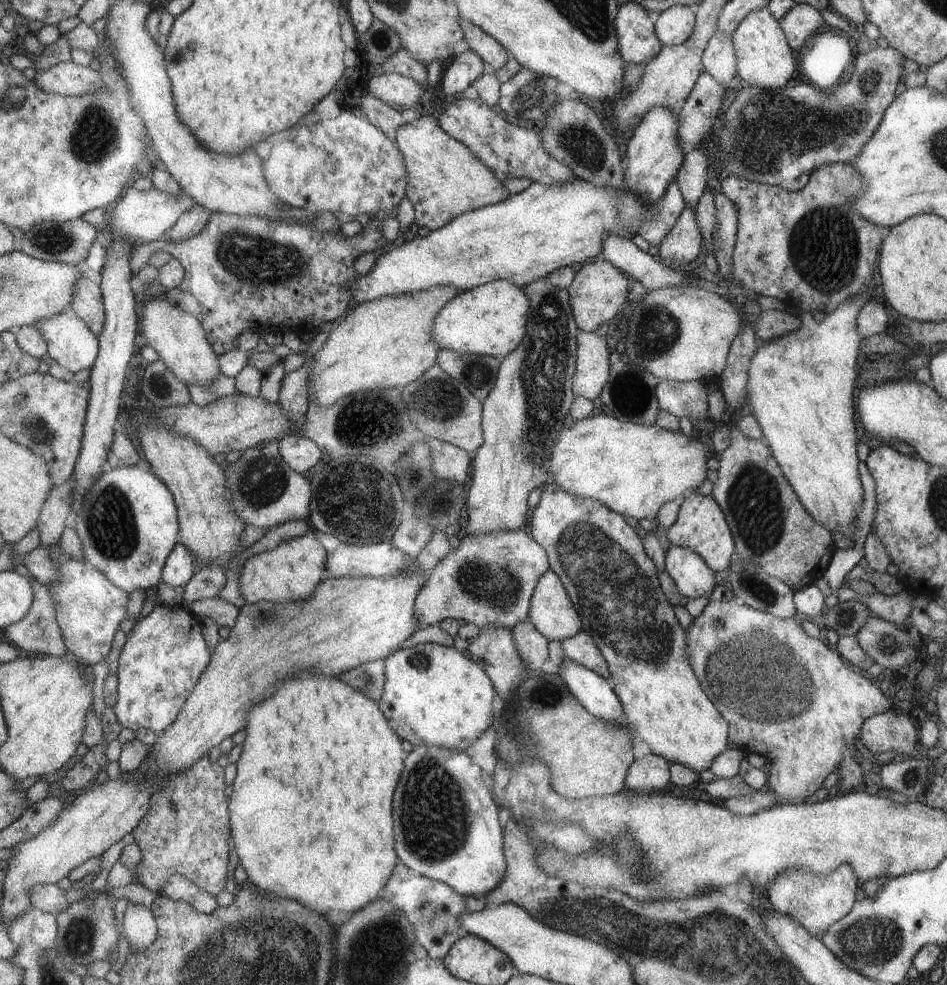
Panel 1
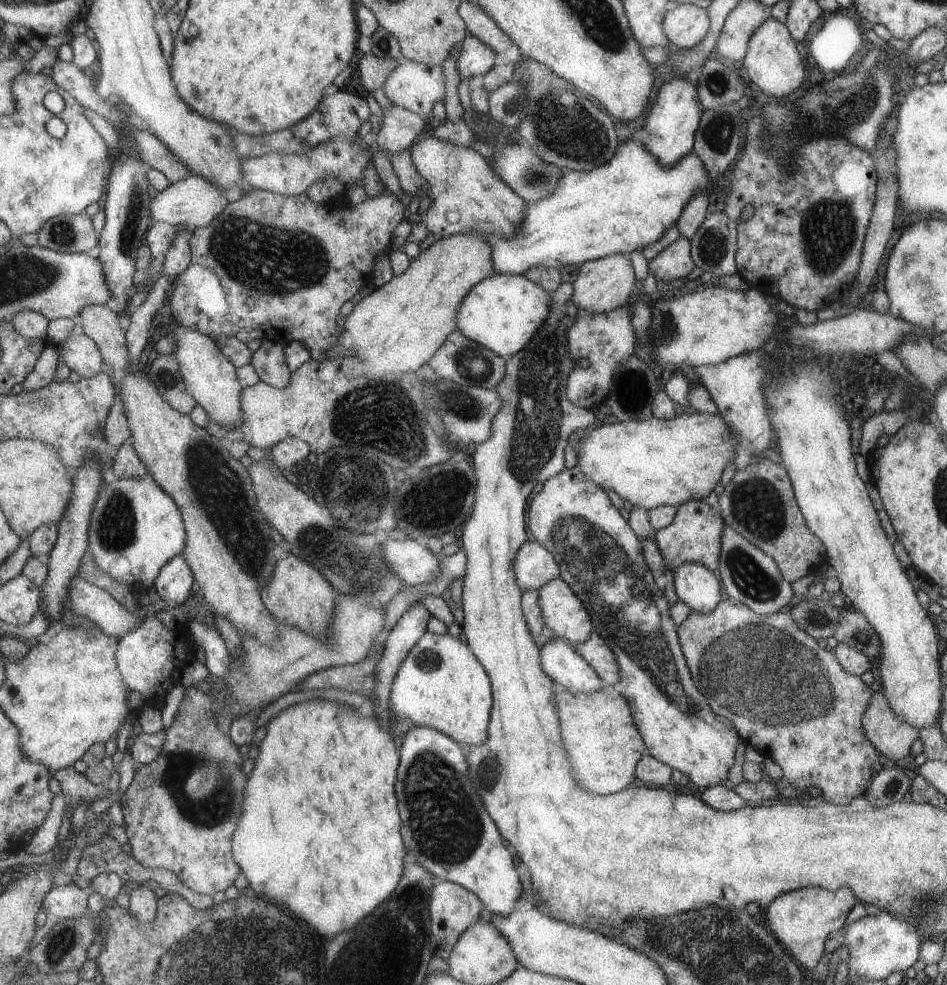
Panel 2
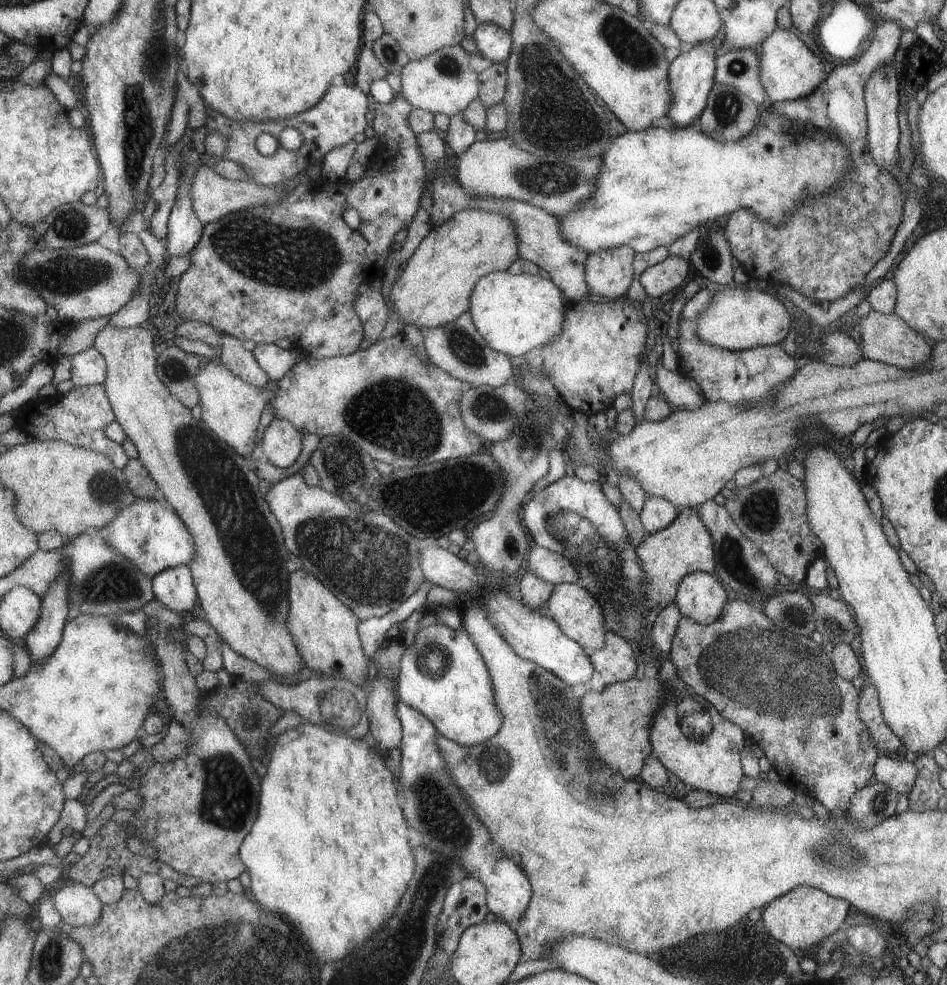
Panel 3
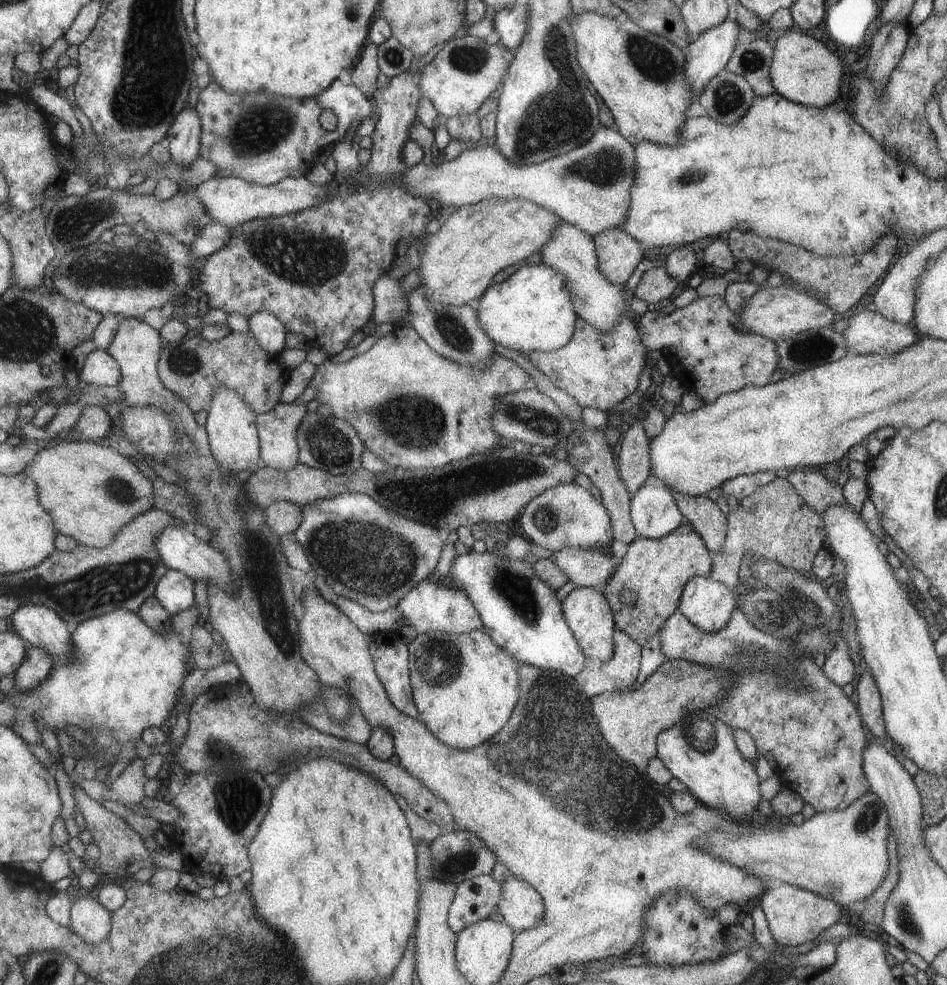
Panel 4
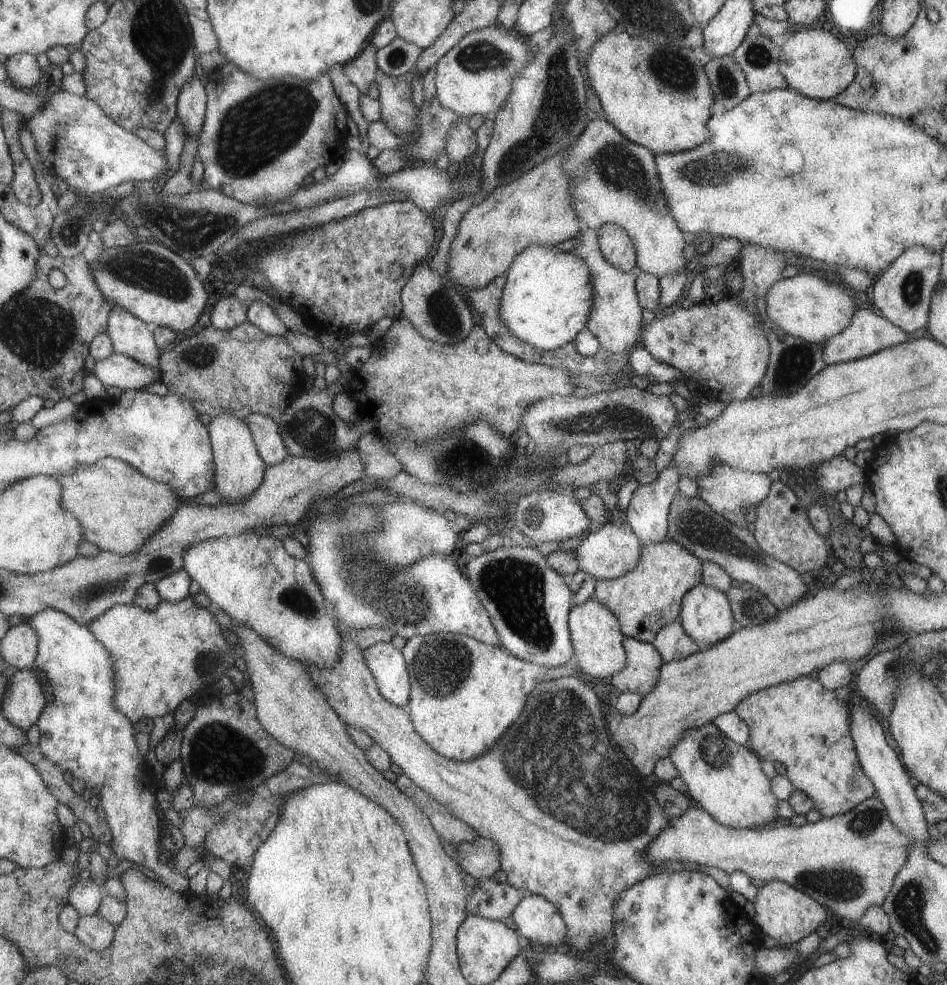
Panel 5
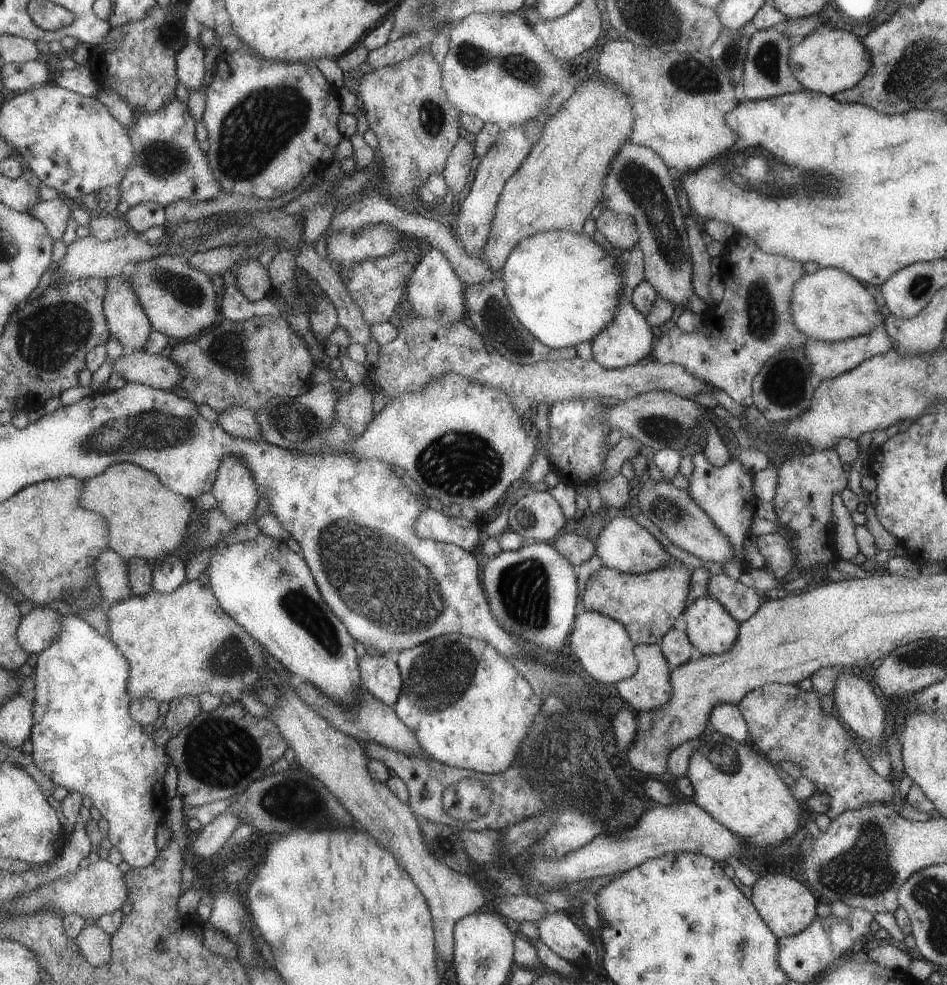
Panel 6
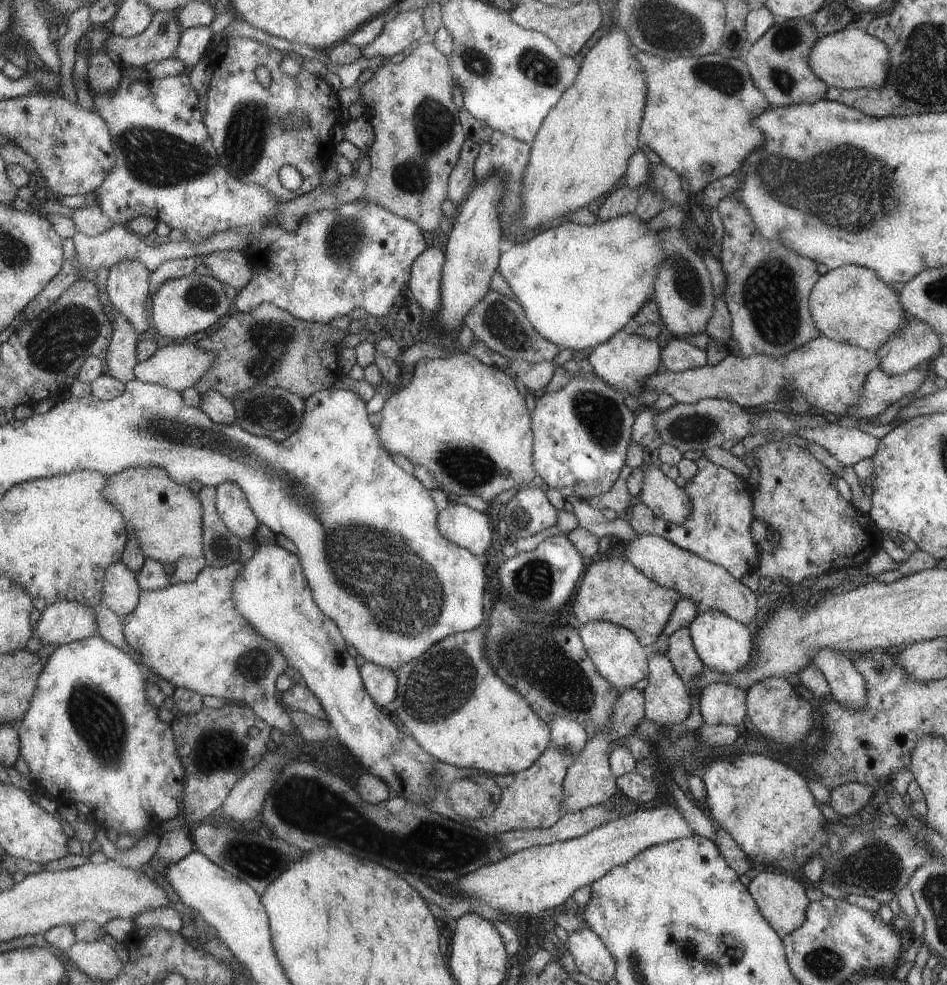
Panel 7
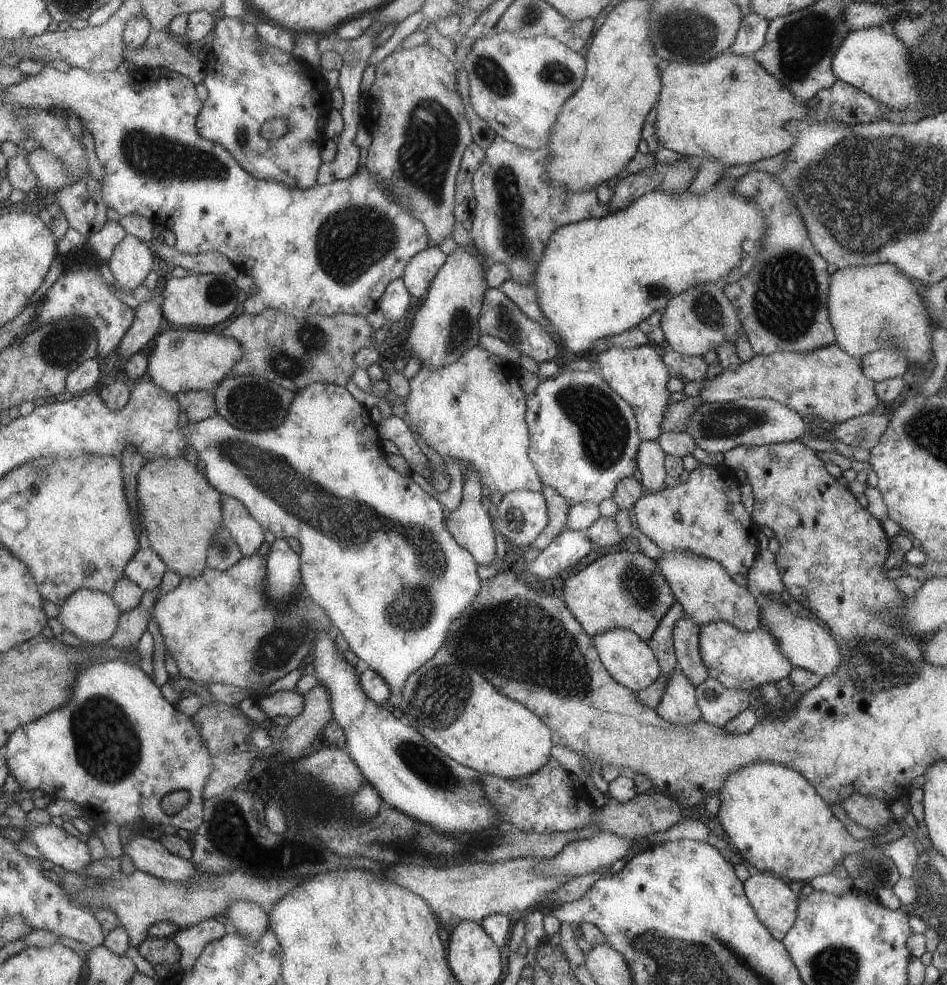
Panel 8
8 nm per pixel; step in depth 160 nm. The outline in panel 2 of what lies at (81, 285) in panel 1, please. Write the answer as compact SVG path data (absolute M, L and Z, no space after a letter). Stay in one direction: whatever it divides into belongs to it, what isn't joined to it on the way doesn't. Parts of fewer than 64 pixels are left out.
M107 305L86 306L80 314L79 328L95 339L102 350L104 363L109 368L107 374L114 382L116 392L120 393L126 410L130 445L150 477L174 499L181 511L186 529L186 544L181 553L200 588L202 600L217 620L228 619L238 635L247 634L267 645L274 643L278 637L278 626L262 602L262 590L271 582L278 560L273 556L275 543L269 535L272 528L259 510L247 468L229 455L230 442L227 439L212 437L205 428L195 425L188 414L176 411L159 394L154 383L136 369L127 350L126 329L119 313L115 314Z

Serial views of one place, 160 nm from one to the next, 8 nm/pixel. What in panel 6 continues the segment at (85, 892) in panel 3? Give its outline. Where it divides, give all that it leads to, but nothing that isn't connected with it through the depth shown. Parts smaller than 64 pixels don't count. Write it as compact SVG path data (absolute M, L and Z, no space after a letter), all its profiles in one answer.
M89 921L76 940L81 953L91 965L104 966L111 962L112 935L107 934L105 928Z

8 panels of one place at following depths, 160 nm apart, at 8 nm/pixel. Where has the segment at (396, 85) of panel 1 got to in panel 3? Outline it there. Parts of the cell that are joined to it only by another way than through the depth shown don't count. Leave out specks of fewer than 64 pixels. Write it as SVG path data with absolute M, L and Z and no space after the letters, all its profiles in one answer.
M457 44L436 50L418 61L408 60L398 74L401 77L399 94L412 108L420 108L433 115L445 114L450 118L478 98L481 81L478 73L469 65L471 58L472 56Z

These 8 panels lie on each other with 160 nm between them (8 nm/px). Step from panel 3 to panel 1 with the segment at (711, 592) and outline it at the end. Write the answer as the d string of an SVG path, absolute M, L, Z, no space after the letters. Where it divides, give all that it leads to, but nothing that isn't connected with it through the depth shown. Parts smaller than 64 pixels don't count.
M670 546L664 555L664 568L674 580L678 593L687 599L709 596L715 586L715 576L713 576L711 569L707 568L705 560L687 547Z

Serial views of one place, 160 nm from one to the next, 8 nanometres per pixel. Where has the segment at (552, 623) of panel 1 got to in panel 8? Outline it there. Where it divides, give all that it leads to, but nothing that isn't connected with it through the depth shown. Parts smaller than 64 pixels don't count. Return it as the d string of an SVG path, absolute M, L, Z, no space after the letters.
M609 629L593 636L595 650L603 666L609 671L611 678L630 691L646 689L653 684L660 674L660 668L647 642L631 629Z

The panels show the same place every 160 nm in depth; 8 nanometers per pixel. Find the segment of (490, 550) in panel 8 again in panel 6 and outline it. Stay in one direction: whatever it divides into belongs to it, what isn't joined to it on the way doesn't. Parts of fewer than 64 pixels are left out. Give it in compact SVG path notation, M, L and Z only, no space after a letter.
M431 508L423 510L414 523L414 532L418 538L425 538L443 544L453 544L469 553L479 544L479 530L473 522L467 522L459 514L443 516Z

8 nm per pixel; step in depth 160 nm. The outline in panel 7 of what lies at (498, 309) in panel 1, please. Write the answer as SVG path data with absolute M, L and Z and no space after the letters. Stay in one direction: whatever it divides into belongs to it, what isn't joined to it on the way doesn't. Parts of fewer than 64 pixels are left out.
M623 214L619 218L611 218L611 220L596 221L591 226L579 225L575 222L566 221L555 227L548 227L542 232L533 234L527 242L519 242L519 244L513 243L506 245L502 249L502 255L498 262L497 272L503 276L505 282L513 296L515 301L522 307L522 310L526 314L526 318L530 320L531 326L538 332L542 338L545 338L547 342L554 343L555 346L561 346L562 349L569 349L572 351L585 350L586 348L594 349L595 346L606 342L609 338L614 337L620 329L623 329L629 318L634 317L636 313L645 305L647 301L651 300L654 293L654 279L655 274L659 273L659 266L663 265L663 248L659 246L658 234L655 230L649 230L645 226L645 222L639 222L636 218L633 218L631 214Z

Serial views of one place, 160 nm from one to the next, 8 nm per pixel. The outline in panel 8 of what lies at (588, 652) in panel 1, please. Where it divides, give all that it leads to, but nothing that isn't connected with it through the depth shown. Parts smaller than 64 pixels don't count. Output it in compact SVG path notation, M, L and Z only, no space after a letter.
M675 668L668 674L662 697L654 710L659 718L674 725L686 725L701 718L694 685L681 671Z

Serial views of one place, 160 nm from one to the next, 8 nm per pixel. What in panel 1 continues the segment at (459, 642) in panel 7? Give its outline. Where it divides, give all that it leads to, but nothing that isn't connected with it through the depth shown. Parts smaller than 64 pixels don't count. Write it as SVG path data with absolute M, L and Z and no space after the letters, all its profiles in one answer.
M417 643L413 646L408 646L402 649L397 649L393 653L389 653L384 658L384 685L383 692L381 693L379 701L380 710L384 714L385 720L391 726L391 730L394 731L399 738L409 743L412 748L419 745L433 745L442 746L445 748L455 749L458 751L464 751L473 744L474 740L493 722L494 714L491 714L491 700L493 696L493 687L490 678L485 676L485 672L469 658L465 658L463 654L455 649L455 647L444 647L435 643Z

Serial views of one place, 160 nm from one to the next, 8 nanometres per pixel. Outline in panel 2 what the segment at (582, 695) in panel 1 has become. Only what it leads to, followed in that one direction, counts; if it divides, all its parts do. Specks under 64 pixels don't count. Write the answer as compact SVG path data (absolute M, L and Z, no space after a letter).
M559 637L547 639L538 647L538 658L542 669L554 682L567 688L571 694L589 694L602 690L603 682L593 672L594 667L582 657L577 656Z

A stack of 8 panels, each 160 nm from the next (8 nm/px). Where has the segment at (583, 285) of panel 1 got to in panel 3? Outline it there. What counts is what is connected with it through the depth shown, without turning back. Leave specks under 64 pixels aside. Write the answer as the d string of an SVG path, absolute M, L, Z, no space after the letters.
M627 245L597 249L586 256L585 279L591 294L611 298L625 294L633 280L633 249Z

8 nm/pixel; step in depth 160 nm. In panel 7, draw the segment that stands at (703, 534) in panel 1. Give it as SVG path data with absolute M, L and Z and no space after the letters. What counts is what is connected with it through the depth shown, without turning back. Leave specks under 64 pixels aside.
M622 557L593 562L587 568L587 573L583 574L579 589L570 604L576 626L583 626L588 621L606 621L630 630L641 646L648 649L658 641L680 600L679 592L659 586Z

